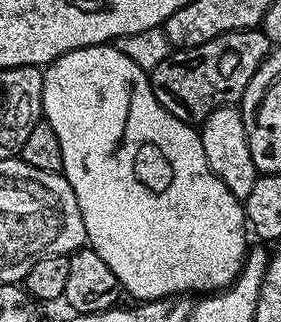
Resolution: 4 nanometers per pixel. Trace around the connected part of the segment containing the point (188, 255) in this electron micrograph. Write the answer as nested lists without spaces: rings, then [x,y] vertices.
[[[109,43],[106,45],[91,45],[85,49],[75,49],[70,51],[66,55],[62,55],[57,61],[53,61],[51,65],[44,69],[44,94],[42,95],[42,103],[44,104],[42,110],[43,120],[49,121],[54,127],[54,133],[58,135],[58,141],[62,147],[62,159],[64,160],[64,168],[62,175],[70,183],[70,187],[74,191],[74,195],[78,199],[78,207],[80,208],[80,214],[82,215],[82,223],[84,224],[84,235],[87,244],[93,251],[97,253],[102,259],[102,263],[106,263],[106,267],[110,267],[110,271],[114,271],[114,275],[120,280],[120,288],[125,294],[128,293],[132,297],[137,297],[137,302],[143,303],[146,301],[158,301],[161,299],[172,299],[177,295],[188,295],[184,293],[202,293],[200,295],[208,295],[213,291],[224,291],[229,288],[241,276],[242,270],[245,268],[246,261],[244,256],[248,253],[248,237],[250,238],[250,229],[246,224],[246,214],[241,198],[237,197],[232,192],[231,187],[224,180],[220,178],[216,173],[213,173],[212,168],[208,166],[208,160],[206,159],[206,151],[202,147],[202,139],[199,132],[189,122],[178,119],[170,111],[166,111],[166,107],[162,107],[162,103],[158,103],[158,99],[154,95],[152,90],[152,83],[149,74],[144,71],[142,67],[134,63],[133,59],[128,58],[122,50],[115,44]]]

